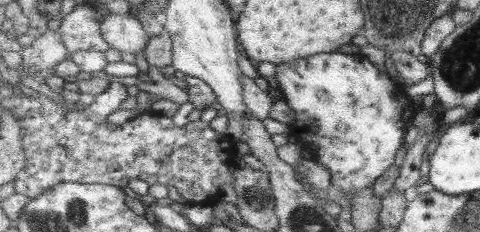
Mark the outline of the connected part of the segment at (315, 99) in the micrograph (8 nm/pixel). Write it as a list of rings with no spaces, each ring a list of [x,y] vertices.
[[[357,50],[354,51],[355,55],[323,53],[311,59],[299,59],[291,65],[279,66],[276,76],[284,99],[297,112],[297,126],[291,126],[290,135],[297,137],[300,145],[309,147],[313,151],[313,160],[325,165],[333,173],[333,185],[343,191],[352,206],[361,190],[374,186],[395,166],[397,153],[407,137],[407,129],[418,114],[413,105],[414,99],[407,95],[402,84],[381,73],[375,63],[371,63]]]

